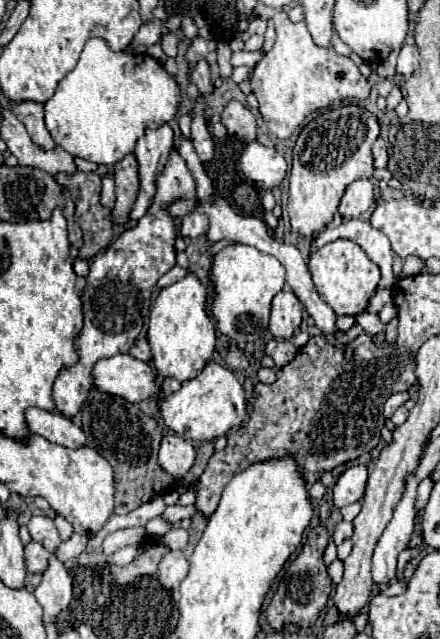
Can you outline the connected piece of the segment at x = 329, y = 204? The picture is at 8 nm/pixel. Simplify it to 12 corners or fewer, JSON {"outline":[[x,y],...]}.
{"outline":[[358,105],[310,121],[294,145],[288,215],[314,239],[348,183],[374,173],[380,135]]}

